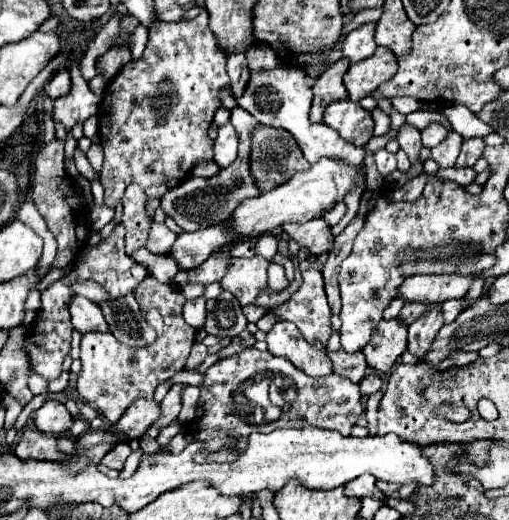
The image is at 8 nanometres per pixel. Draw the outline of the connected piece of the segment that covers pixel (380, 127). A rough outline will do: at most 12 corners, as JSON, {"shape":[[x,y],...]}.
{"shape":[[375,108],[375,136],[385,134],[391,128],[391,116],[381,108]]}

